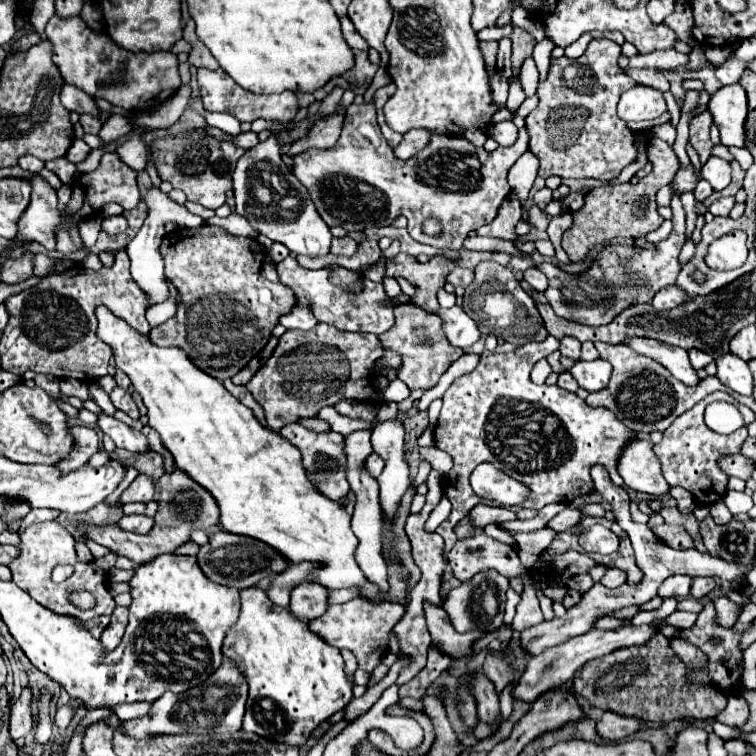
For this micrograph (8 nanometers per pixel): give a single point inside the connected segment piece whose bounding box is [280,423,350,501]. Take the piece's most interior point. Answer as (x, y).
(323, 456)

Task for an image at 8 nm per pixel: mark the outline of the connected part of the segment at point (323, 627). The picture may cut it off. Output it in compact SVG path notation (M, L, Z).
M352 599L348 603L328 605L322 617L310 621L310 629L320 637L324 637L330 645L352 651L354 657L360 661L358 669L372 673L372 669L380 663L380 657L388 651L388 635L402 615L404 615L404 607L400 603Z

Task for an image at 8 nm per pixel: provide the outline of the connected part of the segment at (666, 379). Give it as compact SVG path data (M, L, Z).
M594 343L600 351L600 357L606 359L614 371L612 379L606 389L600 389L596 393L590 393L586 403L590 407L608 407L628 429L636 433L652 433L652 431L664 431L670 427L670 423L684 411L692 409L698 401L702 401L706 395L714 391L723 391L733 394L733 391L722 385L718 377L704 377L698 385L690 387L682 381L674 379L666 367L660 363L628 349L626 345L610 345L610 343Z

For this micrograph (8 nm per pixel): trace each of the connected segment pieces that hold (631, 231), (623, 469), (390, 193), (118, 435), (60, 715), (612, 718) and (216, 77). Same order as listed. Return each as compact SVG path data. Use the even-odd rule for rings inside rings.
M652 137L647 155L652 157L649 160L653 164L652 173L640 179L638 185L592 189L584 197L584 205L578 211L572 211L574 223L562 235L562 249L568 253L570 261L582 263L596 245L610 243L612 239L638 239L664 223L664 217L660 217L656 211L656 191L672 183L680 163L672 146L658 137Z
M634 437L622 447L618 457L618 473L624 479L624 485L634 491L644 491L650 495L668 493L668 483L660 473L660 461L652 453L652 445L644 439Z
M374 101L364 105L350 105L346 109L346 119L342 127L342 135L336 141L334 147L322 151L322 149L308 149L304 153L292 155L292 173L298 177L298 181L306 187L310 199L314 201L320 217L330 227L344 227L346 231L364 231L370 227L386 227L392 223L396 215L404 215L408 219L408 233L420 241L428 243L440 249L460 249L462 241L466 239L468 231L476 231L478 227L490 223L496 217L496 211L504 197L510 191L510 185L506 181L508 169L514 165L514 161L528 151L528 133L526 129L520 129L518 139L514 145L498 147L496 151L488 153L484 147L474 147L464 137L448 137L438 135L430 141L430 145L418 153L410 161L400 161L392 149L388 147L386 139L382 137L378 123L376 123L376 107ZM426 219L440 219L442 233L440 235L424 235L422 223Z
M98 413L98 429L104 435L108 435L116 443L116 447L128 449L132 453L144 453L144 451L148 451L146 437L138 429L132 429L132 427L124 425L122 421L118 421L112 415Z
M60 707L58 711L56 711L56 715L54 715L54 723L60 727L60 729L66 729L68 725L70 725L70 719L72 719L72 715L74 715L74 709L72 707Z
M604 711L602 717L598 719L598 733L602 737L608 739L624 739L632 733L636 733L642 725L640 717L626 717L626 715L618 715L612 711Z
M198 69L198 85L200 85L200 95L204 101L204 107L208 111L220 111L220 113L230 113L238 121L254 121L254 119L266 119L266 121L280 121L288 123L296 117L298 113L298 97L294 91L284 91L284 93L274 93L274 95L256 95L252 91L242 89L232 81L232 77L224 69Z

